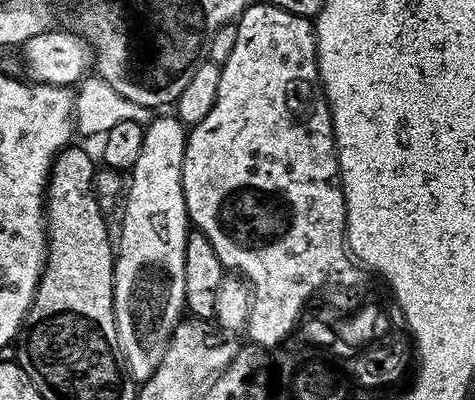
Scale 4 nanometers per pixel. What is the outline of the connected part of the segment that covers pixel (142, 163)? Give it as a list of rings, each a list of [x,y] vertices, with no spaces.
[[[158,114],[145,128],[143,149],[139,153],[139,161],[135,161],[132,172],[128,176],[127,190],[123,196],[125,216],[121,219],[121,247],[119,243],[113,261],[113,312],[125,370],[135,381],[150,379],[155,369],[159,369],[163,361],[163,353],[167,353],[171,333],[181,322],[185,311],[183,263],[187,237],[191,230],[181,176],[186,138],[186,124],[182,123],[176,114]]]

